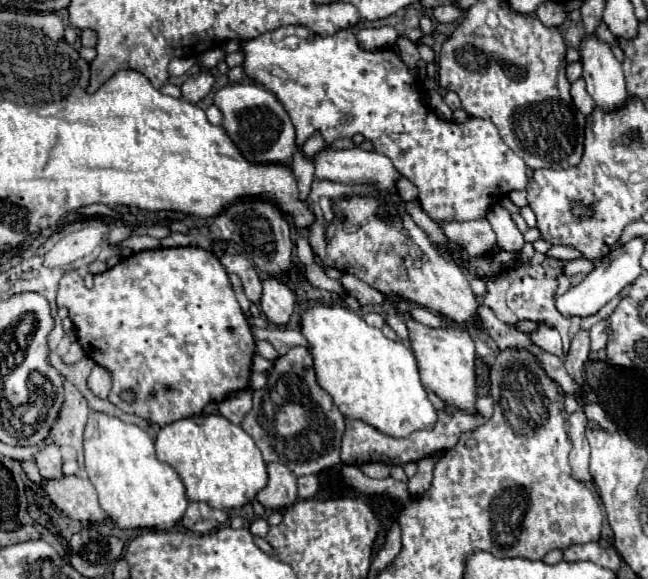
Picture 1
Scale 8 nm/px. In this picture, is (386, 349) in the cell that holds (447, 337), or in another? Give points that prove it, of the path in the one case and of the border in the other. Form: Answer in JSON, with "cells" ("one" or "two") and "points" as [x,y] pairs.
{"cells":"two","points":[[407,342],[417,359],[420,379],[428,392]]}

